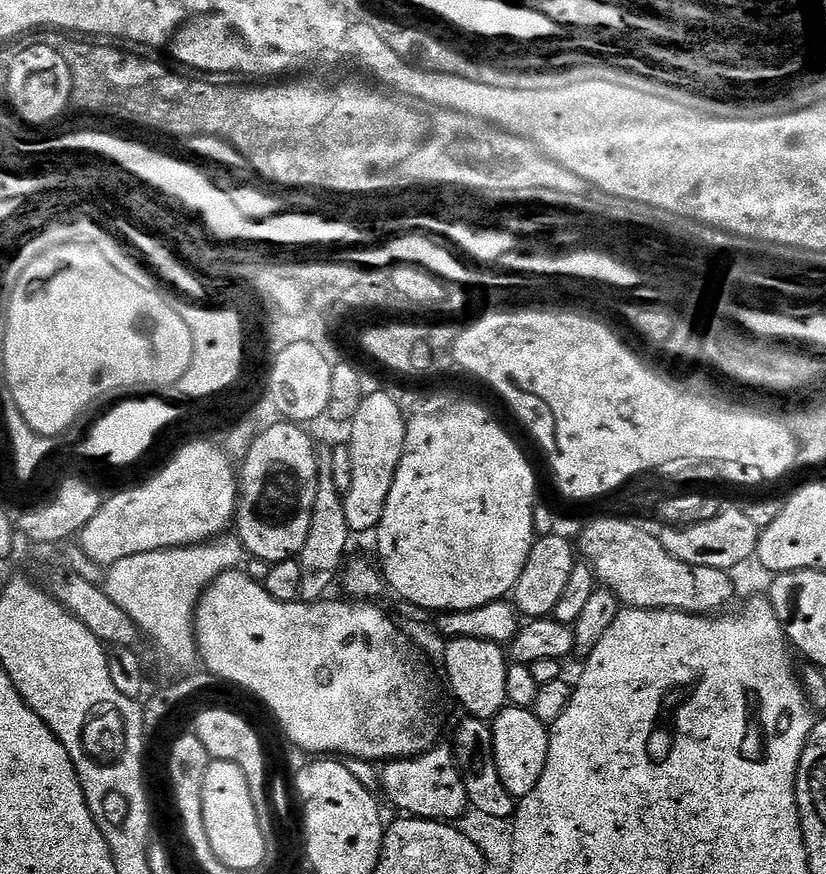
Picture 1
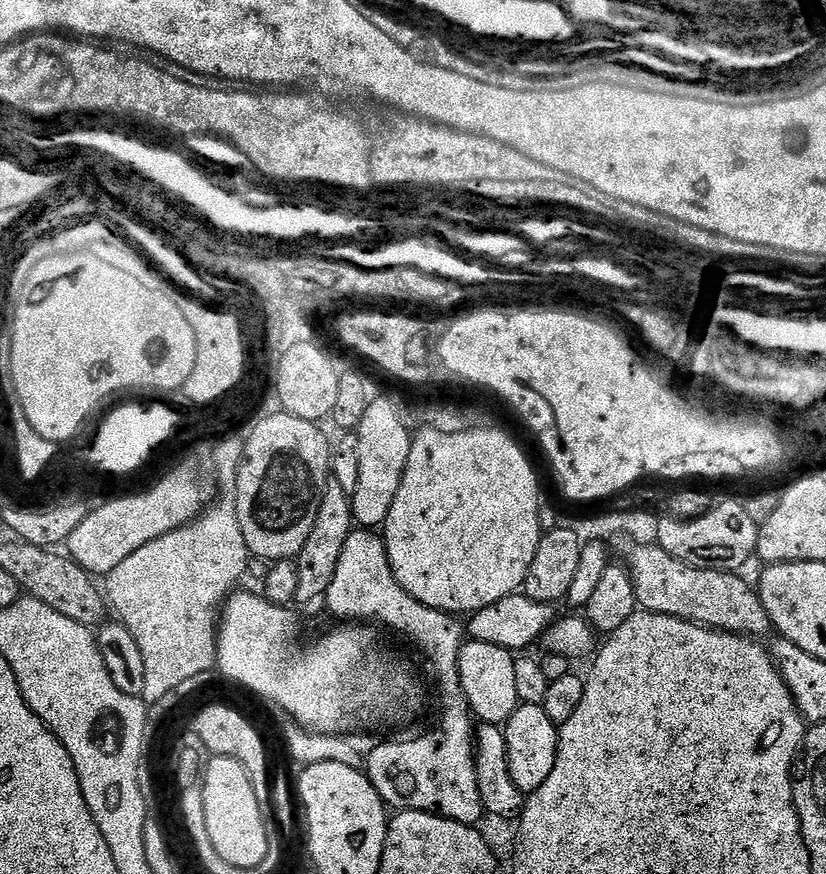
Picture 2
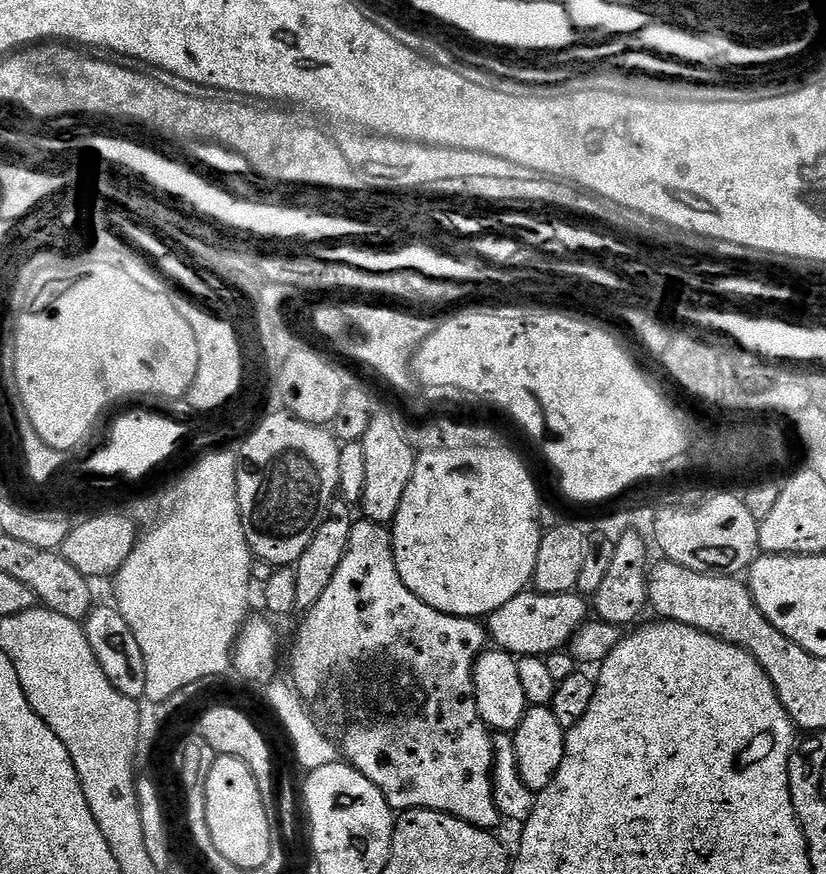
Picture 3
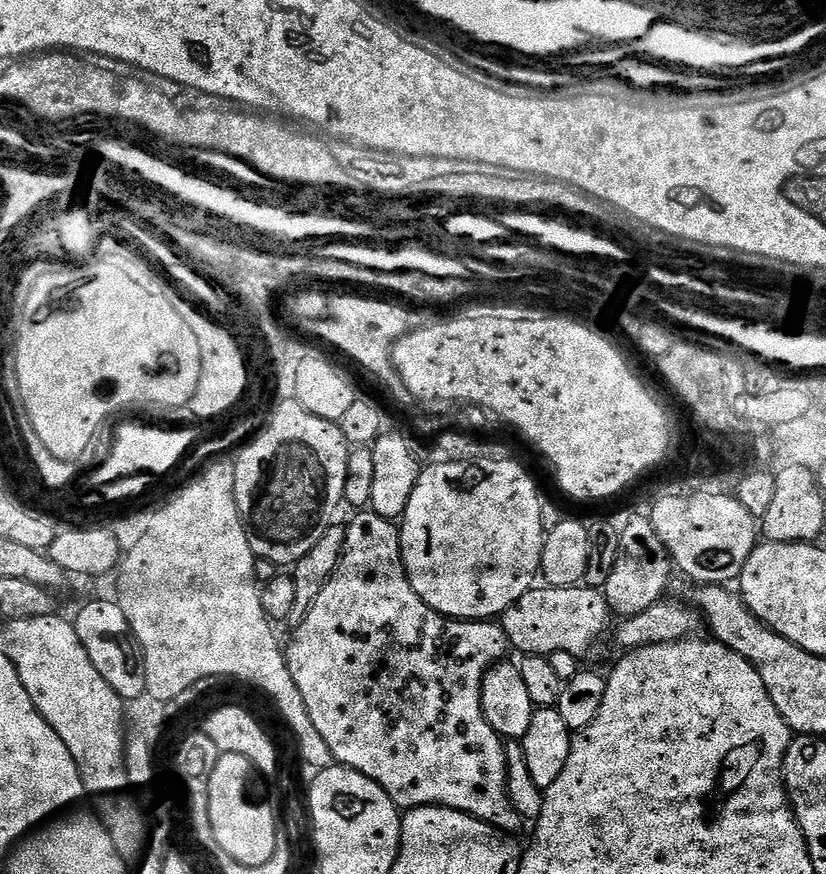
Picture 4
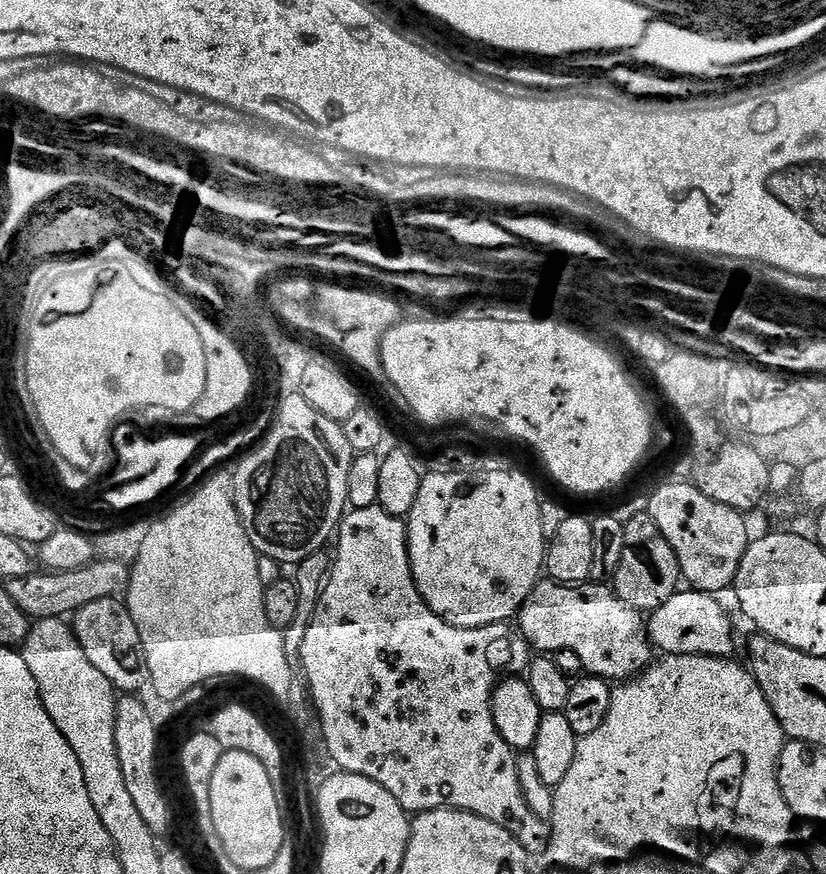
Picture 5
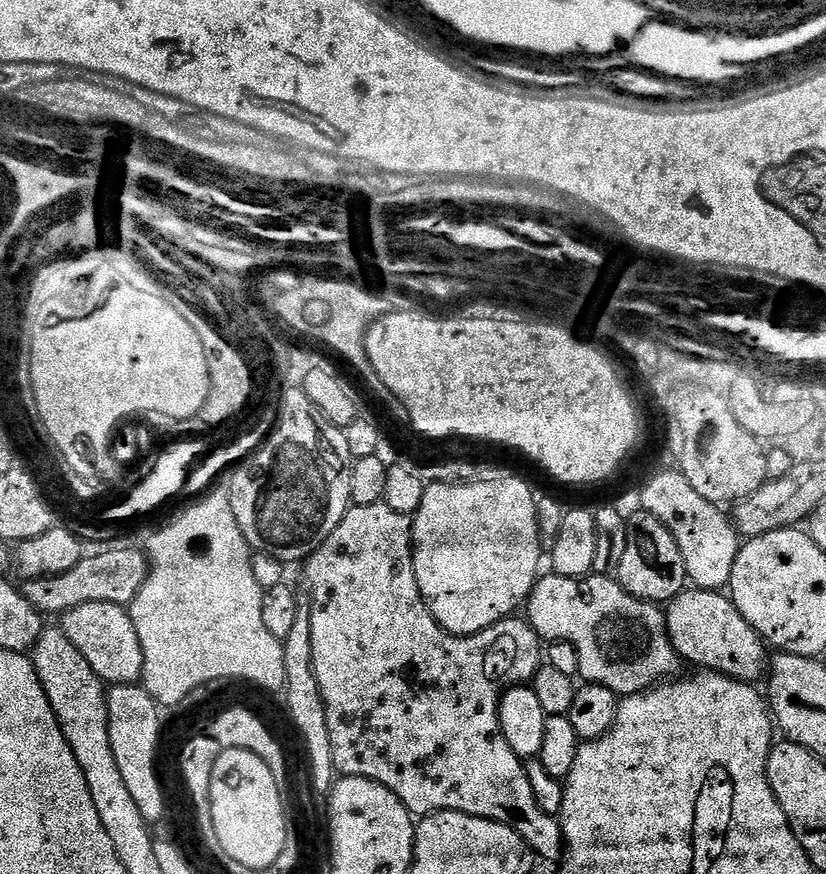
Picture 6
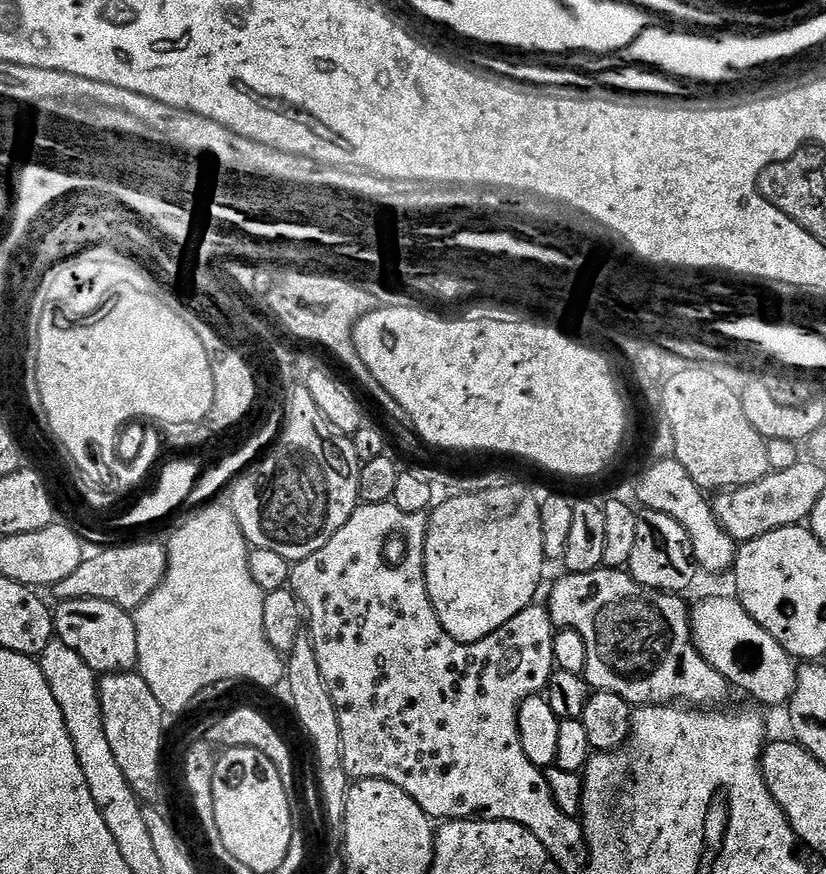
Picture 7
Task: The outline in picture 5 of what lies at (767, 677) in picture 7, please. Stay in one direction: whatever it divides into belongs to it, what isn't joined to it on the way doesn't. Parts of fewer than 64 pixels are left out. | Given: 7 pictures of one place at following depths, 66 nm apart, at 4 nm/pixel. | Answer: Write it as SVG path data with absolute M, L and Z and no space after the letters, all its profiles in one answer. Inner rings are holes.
M686 588L676 592L669 601L649 613L646 627L648 639L663 655L681 656L698 654L699 656L731 657L734 650L734 628L732 620L717 601L715 595Z

